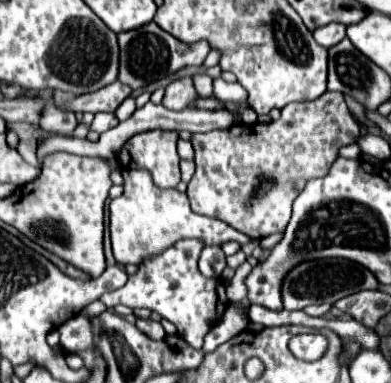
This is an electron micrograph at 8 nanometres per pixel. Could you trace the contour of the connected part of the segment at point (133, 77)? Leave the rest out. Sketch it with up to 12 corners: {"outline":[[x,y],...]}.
{"outline":[[154,21],[120,33],[122,83],[140,89],[202,65],[206,41],[186,45]]}

